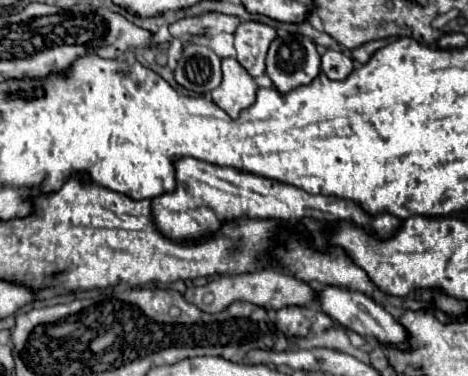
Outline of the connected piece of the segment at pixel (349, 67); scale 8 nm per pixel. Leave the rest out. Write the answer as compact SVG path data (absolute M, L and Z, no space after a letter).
M327 49L321 57L321 71L329 79L345 79L353 71L353 67L355 67L353 59L343 51Z

